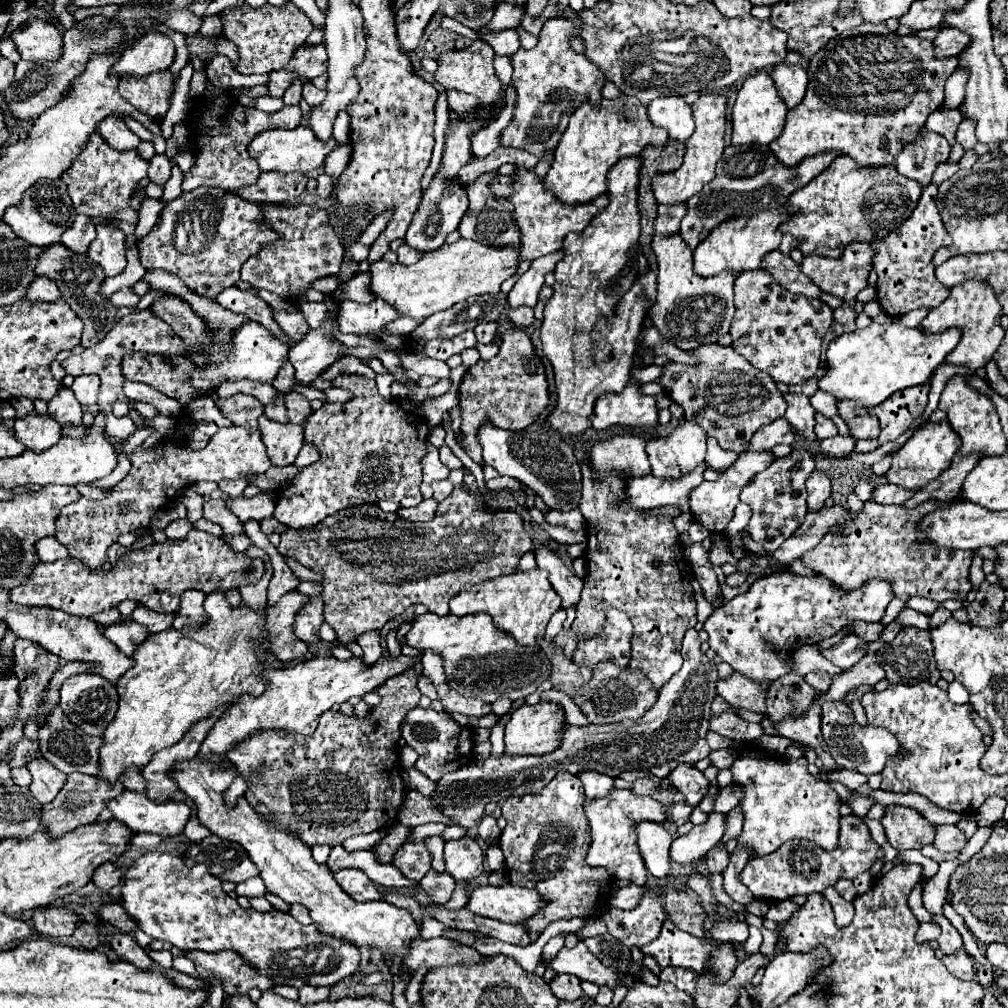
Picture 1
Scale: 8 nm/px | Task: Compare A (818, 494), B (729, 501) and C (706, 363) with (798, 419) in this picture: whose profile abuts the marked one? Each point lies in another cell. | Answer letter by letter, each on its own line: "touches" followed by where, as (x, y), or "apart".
A: apart
B: apart
C: touches (786, 404)

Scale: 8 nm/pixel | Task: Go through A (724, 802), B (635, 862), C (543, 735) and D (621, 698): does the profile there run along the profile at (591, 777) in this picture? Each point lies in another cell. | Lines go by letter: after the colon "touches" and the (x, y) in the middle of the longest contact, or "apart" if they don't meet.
A: apart
B: touches (600, 797)
C: apart
D: apart

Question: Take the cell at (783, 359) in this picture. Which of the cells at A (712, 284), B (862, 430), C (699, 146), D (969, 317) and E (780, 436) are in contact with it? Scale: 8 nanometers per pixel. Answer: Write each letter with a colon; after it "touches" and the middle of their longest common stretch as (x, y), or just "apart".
A: touches (733, 303)
B: apart
C: apart
D: apart
E: apart

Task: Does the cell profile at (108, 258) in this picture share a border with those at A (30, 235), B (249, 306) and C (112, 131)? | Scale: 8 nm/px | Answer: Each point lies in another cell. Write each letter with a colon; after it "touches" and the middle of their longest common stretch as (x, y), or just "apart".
A: apart
B: apart
C: apart

